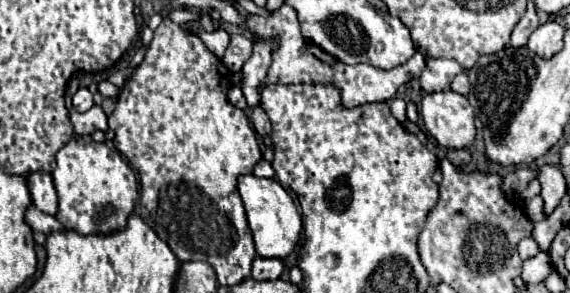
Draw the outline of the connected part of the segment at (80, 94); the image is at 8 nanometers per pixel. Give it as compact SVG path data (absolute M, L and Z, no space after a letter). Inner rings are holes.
M79 88L73 96L73 108L77 112L87 112L89 108L93 108L93 96L87 88Z

